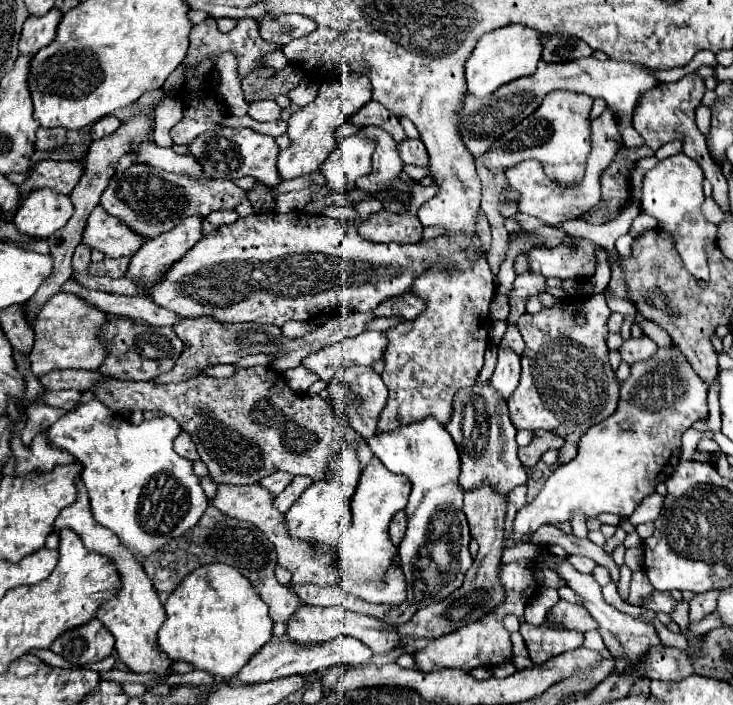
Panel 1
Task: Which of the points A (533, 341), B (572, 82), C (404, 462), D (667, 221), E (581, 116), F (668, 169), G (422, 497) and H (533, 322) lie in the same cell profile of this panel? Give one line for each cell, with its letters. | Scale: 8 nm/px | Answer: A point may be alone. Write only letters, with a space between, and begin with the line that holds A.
A H
B
C G
D F
E

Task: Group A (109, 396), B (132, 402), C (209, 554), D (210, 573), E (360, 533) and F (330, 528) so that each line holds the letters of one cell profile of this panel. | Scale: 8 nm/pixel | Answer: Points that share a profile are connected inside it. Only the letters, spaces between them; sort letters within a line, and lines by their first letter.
A B
C
D
E
F

